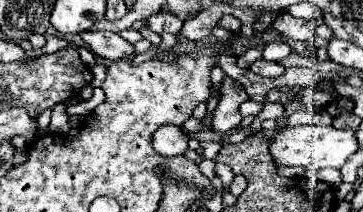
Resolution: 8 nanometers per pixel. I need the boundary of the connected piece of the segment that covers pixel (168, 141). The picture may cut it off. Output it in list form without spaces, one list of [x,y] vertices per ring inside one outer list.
[[[163,125],[153,135],[153,149],[165,157],[181,155],[187,149],[189,133],[183,127],[175,125]]]

